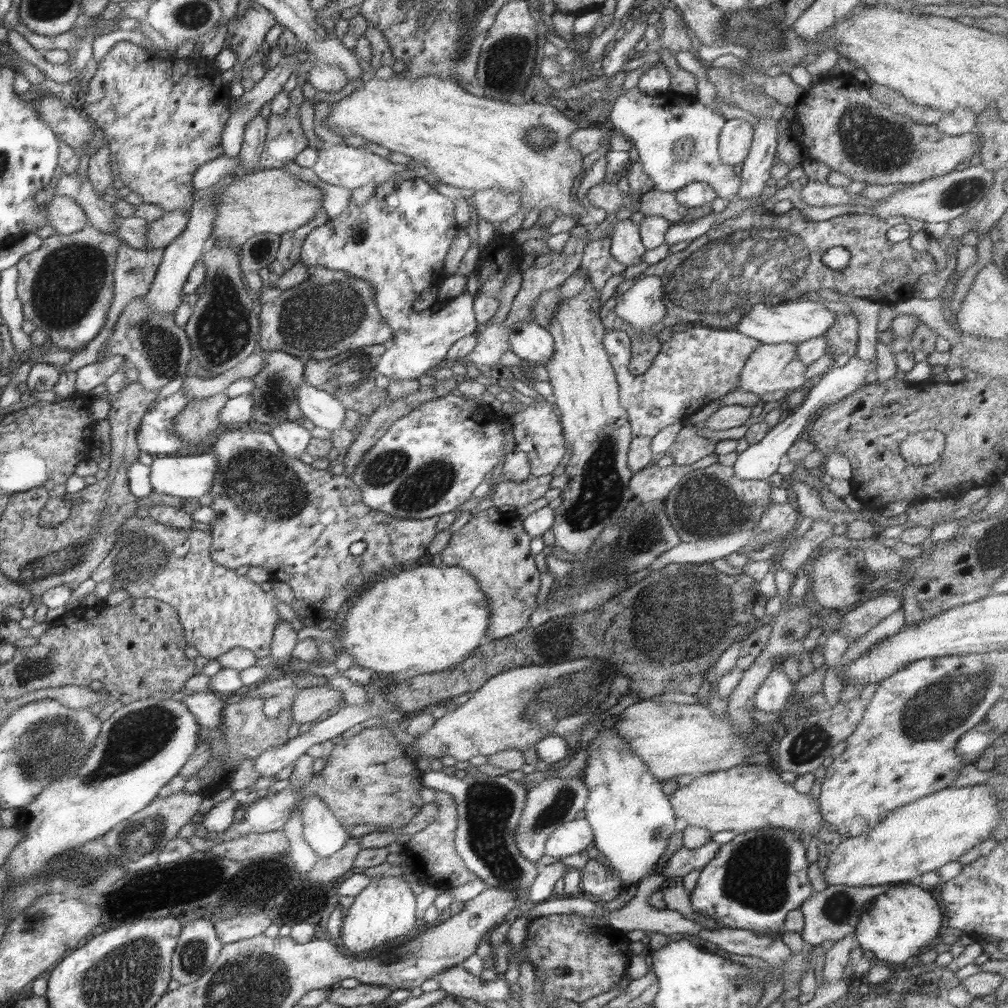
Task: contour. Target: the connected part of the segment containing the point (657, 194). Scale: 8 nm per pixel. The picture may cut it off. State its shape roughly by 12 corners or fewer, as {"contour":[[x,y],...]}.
{"contour":[[675,192],[640,196],[639,211],[678,223],[688,212]]}

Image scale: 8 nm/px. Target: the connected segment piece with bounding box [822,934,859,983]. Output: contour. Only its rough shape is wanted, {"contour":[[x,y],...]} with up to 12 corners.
{"contour":[[851,934],[826,951],[822,977],[843,980],[850,952],[859,942]]}

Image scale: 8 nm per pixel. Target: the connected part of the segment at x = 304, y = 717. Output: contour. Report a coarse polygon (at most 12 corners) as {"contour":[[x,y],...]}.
{"contour":[[326,683],[300,689],[293,722],[307,727],[337,709],[342,693]]}

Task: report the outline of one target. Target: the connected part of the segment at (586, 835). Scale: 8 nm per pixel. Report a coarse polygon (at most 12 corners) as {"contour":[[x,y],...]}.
{"contour":[[574,819],[552,831],[545,854],[580,854],[592,840],[587,819]]}

